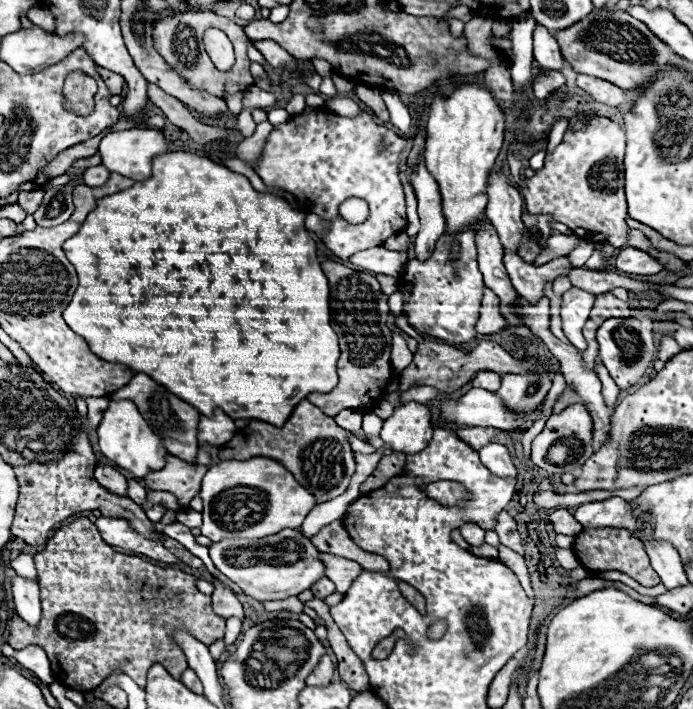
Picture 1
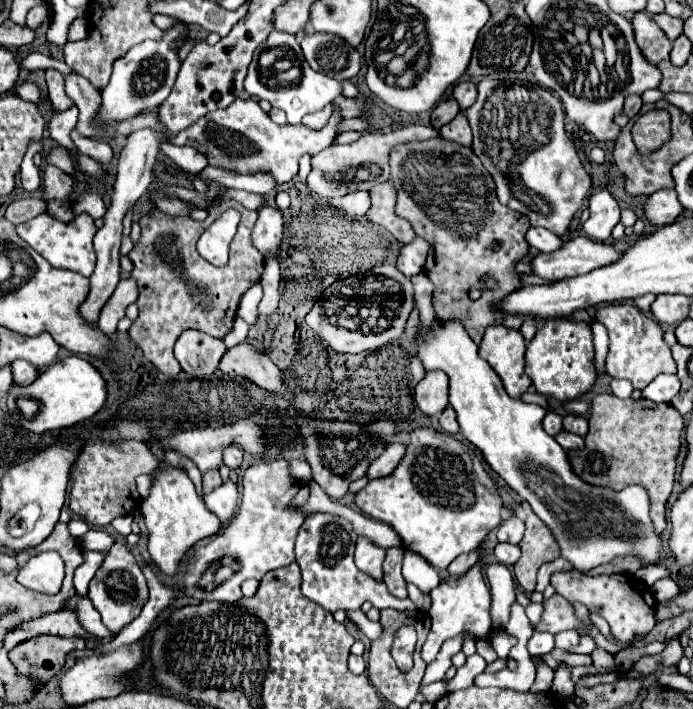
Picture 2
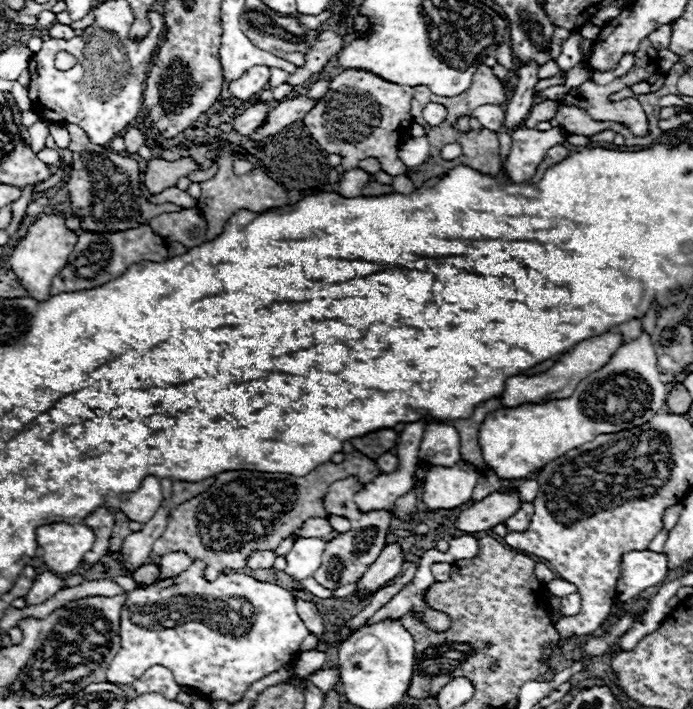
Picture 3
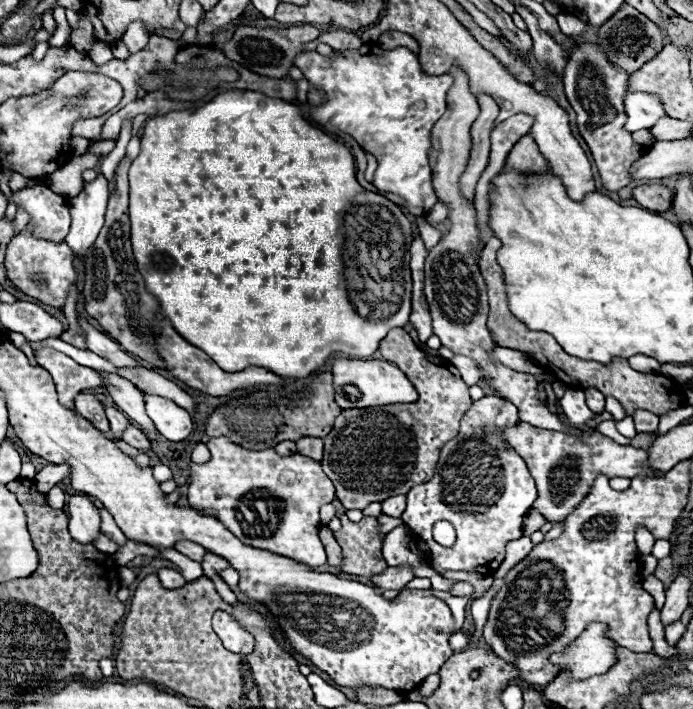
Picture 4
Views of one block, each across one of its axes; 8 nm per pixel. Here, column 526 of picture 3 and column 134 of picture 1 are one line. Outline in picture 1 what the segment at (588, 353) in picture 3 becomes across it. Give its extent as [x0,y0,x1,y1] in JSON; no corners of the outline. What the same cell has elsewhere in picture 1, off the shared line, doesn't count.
[112,372,200,464]

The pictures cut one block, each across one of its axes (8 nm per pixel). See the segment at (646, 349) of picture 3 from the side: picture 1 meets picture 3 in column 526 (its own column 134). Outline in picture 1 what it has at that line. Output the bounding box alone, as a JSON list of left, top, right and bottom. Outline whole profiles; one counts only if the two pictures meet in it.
[98,400,168,478]

